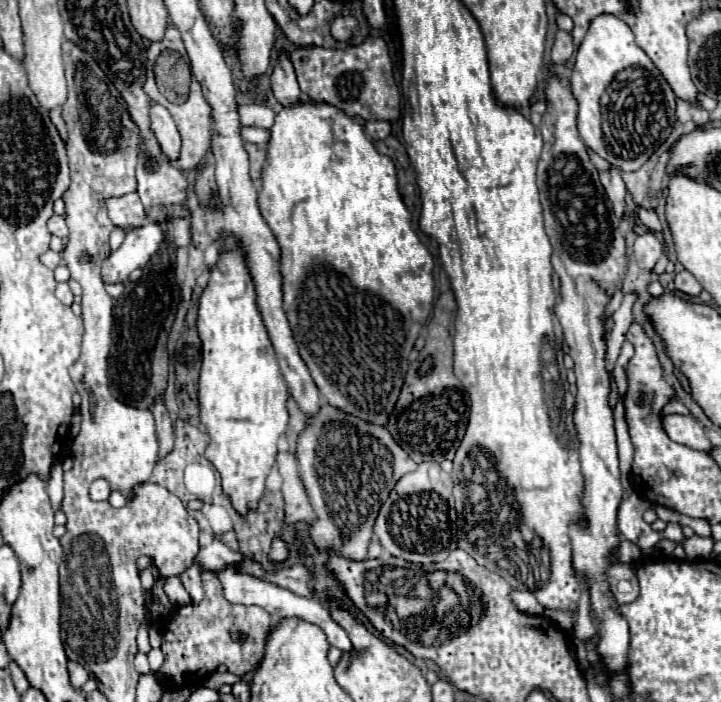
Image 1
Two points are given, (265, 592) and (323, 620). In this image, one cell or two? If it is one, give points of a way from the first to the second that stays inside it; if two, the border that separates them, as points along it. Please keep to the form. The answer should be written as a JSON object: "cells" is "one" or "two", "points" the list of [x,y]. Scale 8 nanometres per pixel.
{"cells":"one","points":[[295,604]]}

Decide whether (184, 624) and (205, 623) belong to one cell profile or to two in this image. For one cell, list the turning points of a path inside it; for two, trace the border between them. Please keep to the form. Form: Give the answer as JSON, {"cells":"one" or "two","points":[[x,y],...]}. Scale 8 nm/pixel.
{"cells":"one","points":[[193,621]]}

